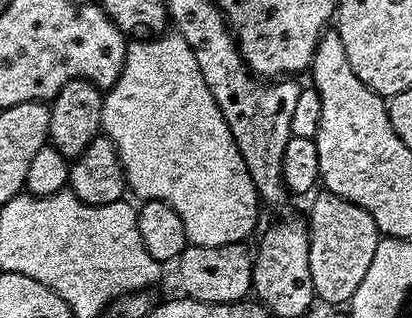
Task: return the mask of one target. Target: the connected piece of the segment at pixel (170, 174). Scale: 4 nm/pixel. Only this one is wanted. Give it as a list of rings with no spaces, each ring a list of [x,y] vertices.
[[[164,33],[157,39],[149,39],[146,41],[135,41],[128,46],[127,59],[123,62],[123,72],[121,77],[117,77],[117,81],[104,94],[103,97],[103,126],[101,128],[102,134],[107,135],[113,141],[113,145],[119,154],[119,160],[123,166],[123,172],[127,178],[127,186],[130,194],[133,196],[140,195],[140,200],[146,201],[152,199],[153,201],[161,201],[165,205],[169,205],[177,213],[177,217],[181,217],[181,225],[185,225],[185,237],[190,246],[197,245],[229,245],[230,243],[242,243],[250,240],[250,235],[256,234],[255,226],[259,223],[259,211],[261,212],[261,204],[259,201],[259,194],[253,185],[253,177],[249,177],[249,169],[245,169],[245,161],[241,161],[241,153],[237,149],[237,141],[233,141],[233,133],[229,133],[229,125],[225,125],[225,117],[221,117],[221,109],[217,109],[217,101],[213,101],[213,93],[209,93],[209,85],[205,85],[205,77],[201,77],[201,69],[197,69],[197,57],[193,57],[193,49],[189,49],[189,41],[185,41],[177,33]]]

